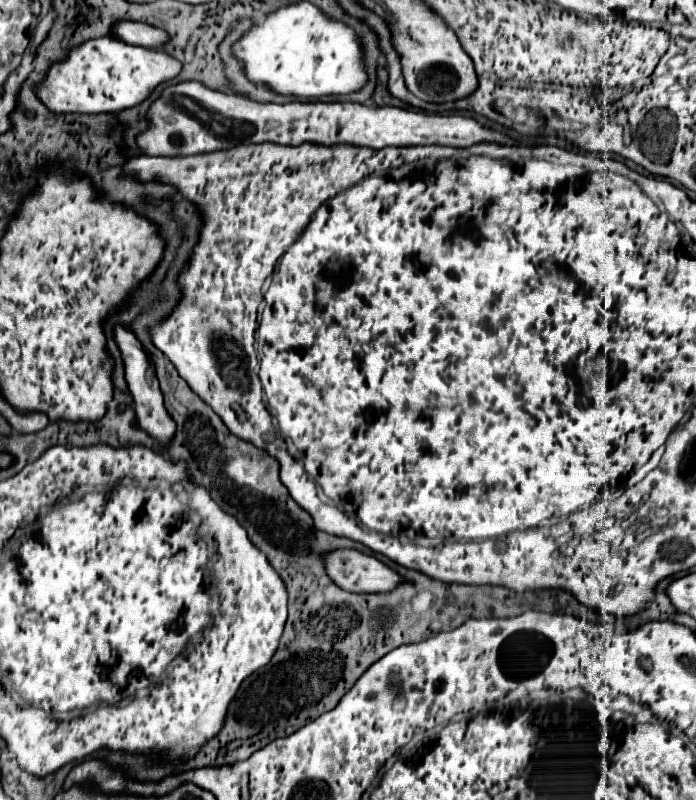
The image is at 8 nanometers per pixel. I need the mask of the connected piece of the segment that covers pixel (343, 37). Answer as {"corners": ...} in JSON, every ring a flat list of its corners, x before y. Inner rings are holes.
{"corners":[[297,2,267,14,263,22,235,44,235,54,245,62,251,82,265,82,279,94,305,98,349,94,359,90,367,80,355,32,341,22,325,18,309,2]]}

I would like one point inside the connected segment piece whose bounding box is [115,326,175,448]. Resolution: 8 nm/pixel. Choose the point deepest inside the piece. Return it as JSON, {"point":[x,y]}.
{"point":[153,417]}

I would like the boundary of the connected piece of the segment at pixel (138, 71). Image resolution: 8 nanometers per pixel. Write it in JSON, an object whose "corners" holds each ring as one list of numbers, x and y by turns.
{"corners":[[95,38,89,40,77,48,71,50,69,58,65,62,59,62,49,68,47,78,35,88,35,94,39,100,51,110,51,112,121,112,127,108,133,108,141,104,149,94,167,80,173,80,181,72,183,64,179,60,173,60,171,54,163,50,151,50,143,46,131,46,117,38]]}

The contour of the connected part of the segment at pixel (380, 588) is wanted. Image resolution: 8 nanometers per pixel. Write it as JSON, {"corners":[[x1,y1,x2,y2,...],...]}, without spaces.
{"corners":[[339,548,323,556,327,576,347,592,389,592,403,578,373,556,359,550]]}

